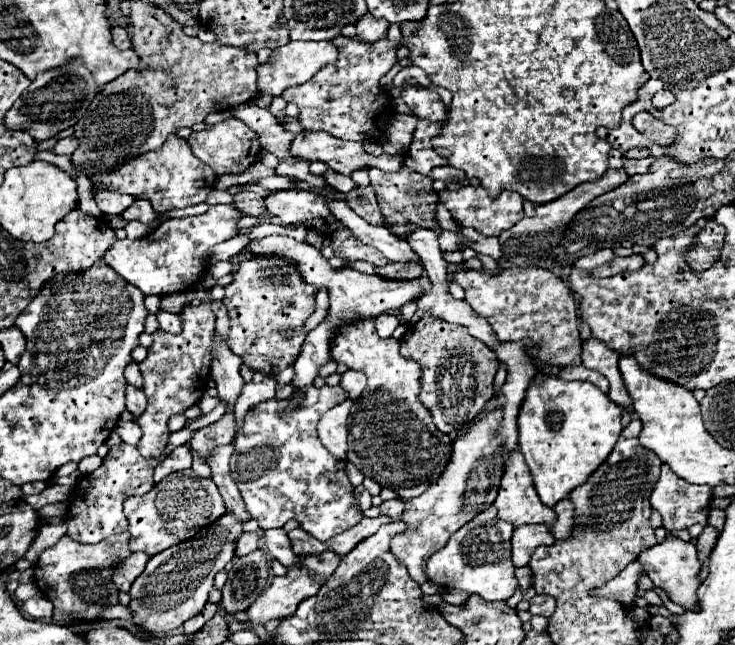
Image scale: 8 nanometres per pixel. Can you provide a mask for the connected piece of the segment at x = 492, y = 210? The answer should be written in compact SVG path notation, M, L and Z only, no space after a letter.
M466 185L466 187L460 187L458 191L450 191L450 189L444 189L440 193L440 201L444 203L444 207L452 213L452 217L464 225L464 227L472 227L476 229L480 235L486 235L486 237L498 237L502 231L514 227L522 217L524 217L524 209L522 209L522 203L524 199L518 195L518 193L512 193L512 191L504 191L498 199L492 199L482 185L478 187L472 187L472 185Z

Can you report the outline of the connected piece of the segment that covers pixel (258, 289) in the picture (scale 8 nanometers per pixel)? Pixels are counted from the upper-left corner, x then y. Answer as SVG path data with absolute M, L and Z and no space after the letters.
M252 257L240 263L234 281L226 287L224 305L230 315L228 343L252 371L278 375L292 365L304 343L304 321L314 313L316 287L304 283L300 273L282 259Z

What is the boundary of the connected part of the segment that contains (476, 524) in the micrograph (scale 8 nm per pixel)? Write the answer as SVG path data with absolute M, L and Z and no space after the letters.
M488 507L464 527L460 527L448 543L428 559L428 577L444 589L460 589L470 595L480 595L486 601L506 601L514 595L518 581L512 565L512 533L514 525L502 521L496 507Z

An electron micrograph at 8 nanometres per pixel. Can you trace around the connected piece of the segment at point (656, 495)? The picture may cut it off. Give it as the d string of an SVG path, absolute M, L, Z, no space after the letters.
M662 465L660 479L650 495L650 505L662 515L664 529L674 531L674 529L688 529L696 523L706 527L710 513L710 499L712 499L712 489L708 485L690 485L684 479L680 479L668 465Z

